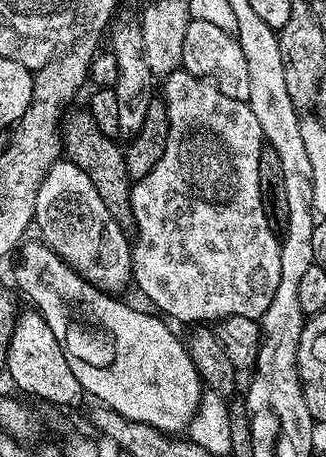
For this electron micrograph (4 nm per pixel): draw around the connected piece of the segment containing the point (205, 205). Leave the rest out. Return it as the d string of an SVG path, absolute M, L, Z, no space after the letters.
M181 68L173 70L172 73L165 75L163 82L166 83L163 84L162 90L160 86L160 98L168 115L164 156L160 156L156 168L152 168L148 176L137 179L130 188L130 217L132 226L138 229L138 235L134 234L132 238L133 285L138 285L142 289L143 296L155 306L151 306L155 311L161 312L167 319L175 318L178 322L210 324L215 320L232 316L261 319L268 304L272 304L272 296L276 296L276 284L280 284L280 238L268 224L268 216L264 216L264 204L260 200L260 152L264 145L260 124L249 102L232 100L232 96L224 96L224 92L216 89L213 82L194 78L187 70Z

